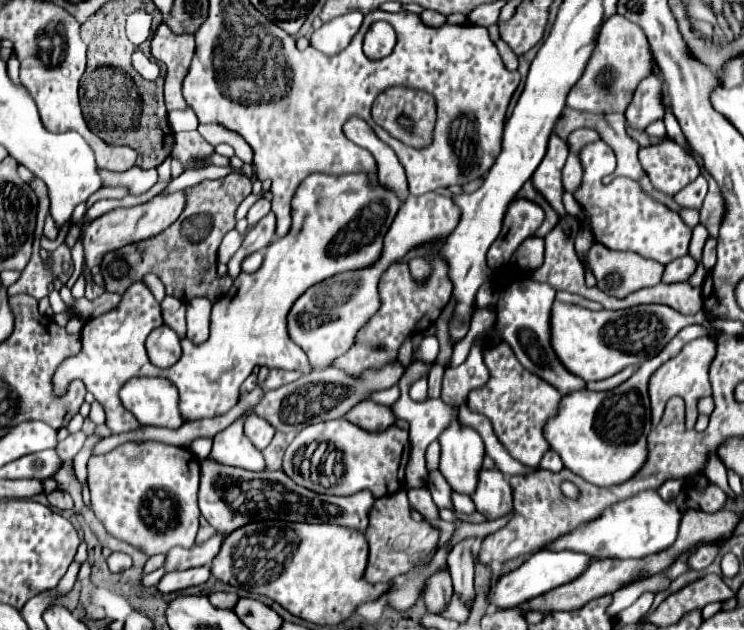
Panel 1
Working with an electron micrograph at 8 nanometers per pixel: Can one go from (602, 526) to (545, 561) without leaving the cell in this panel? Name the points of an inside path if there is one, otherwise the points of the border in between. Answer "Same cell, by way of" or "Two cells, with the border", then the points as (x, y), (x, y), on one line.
Two cells, with the border (542, 549), (549, 550), (552, 552), (571, 550), (574, 552), (588, 554), (588, 556), (591, 557)

